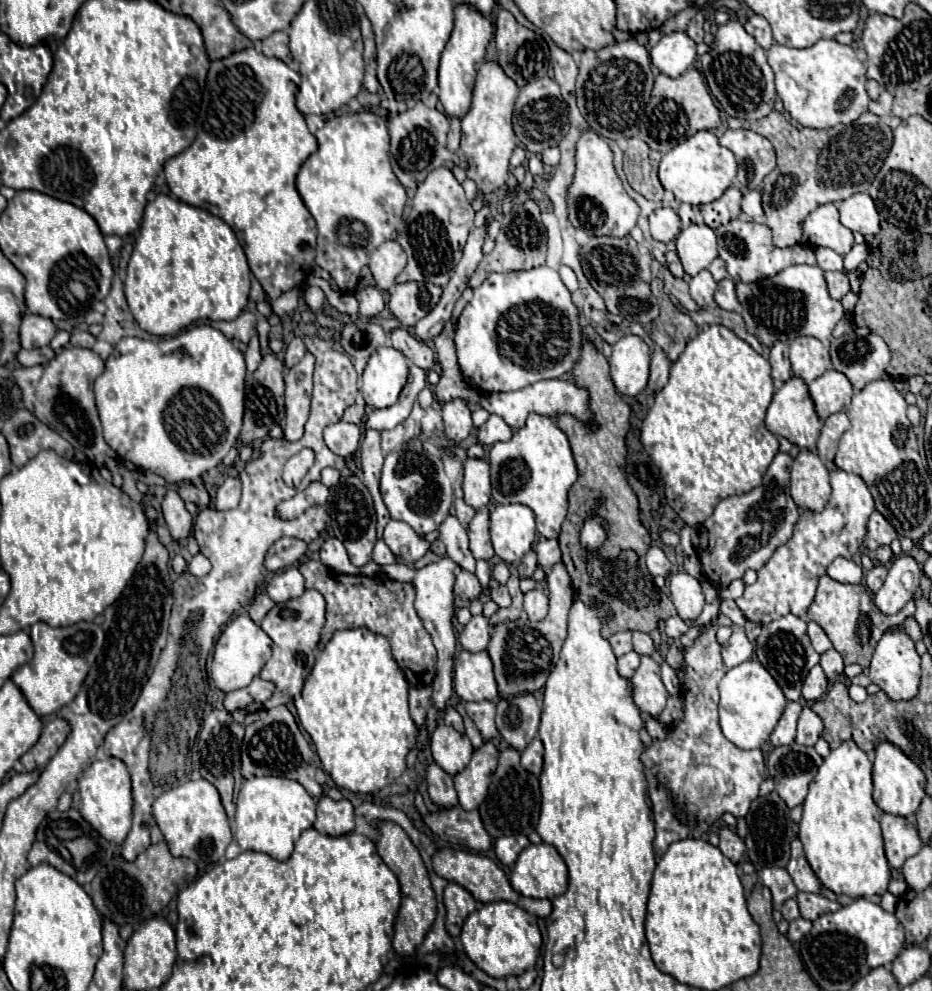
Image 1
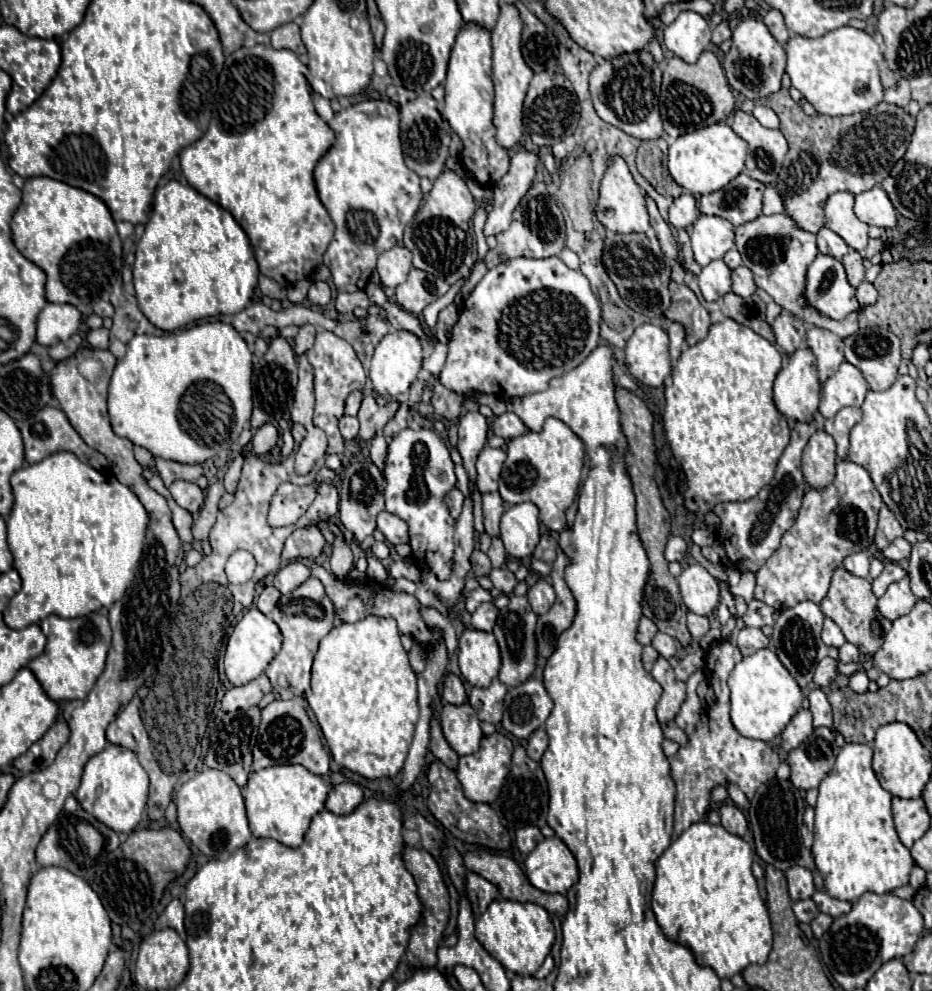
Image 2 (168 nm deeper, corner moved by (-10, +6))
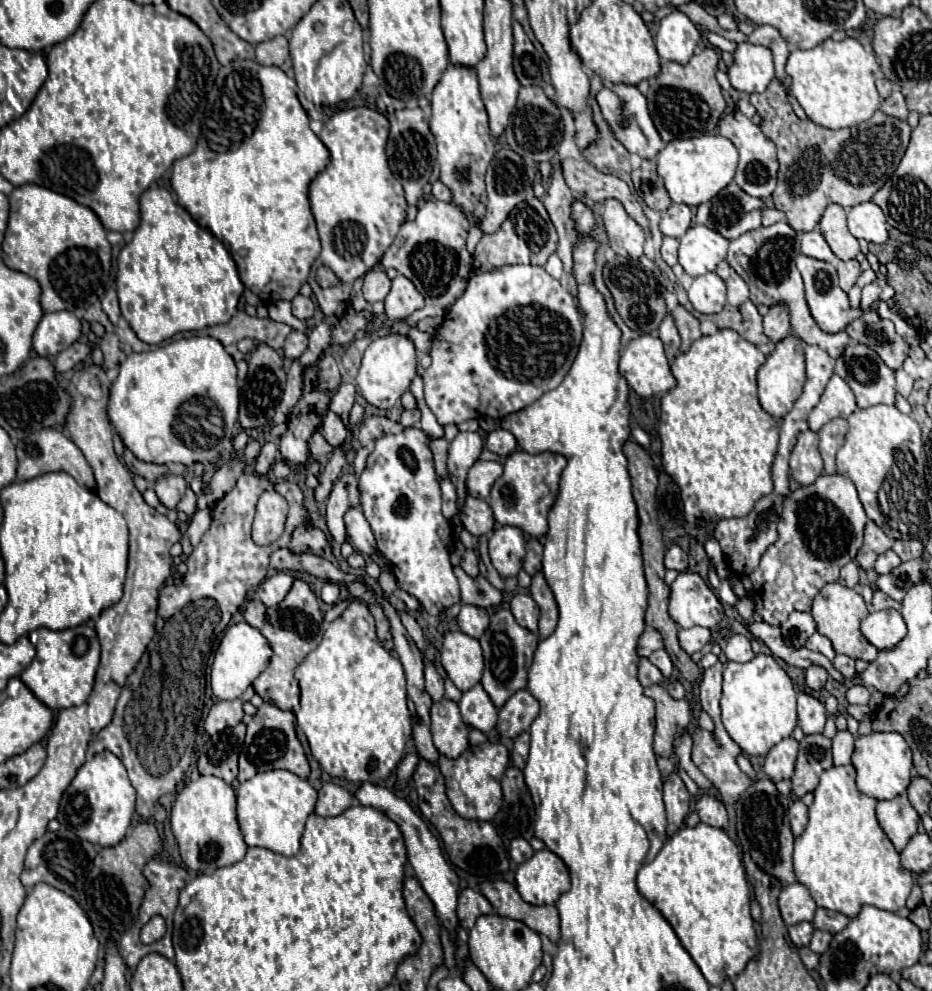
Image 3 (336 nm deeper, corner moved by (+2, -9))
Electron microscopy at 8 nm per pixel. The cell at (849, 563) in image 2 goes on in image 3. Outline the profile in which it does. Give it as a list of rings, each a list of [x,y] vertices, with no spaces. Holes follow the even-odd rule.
[[[848,563],[840,569],[840,579],[838,579],[840,585],[844,587],[858,587],[858,565],[856,563]]]

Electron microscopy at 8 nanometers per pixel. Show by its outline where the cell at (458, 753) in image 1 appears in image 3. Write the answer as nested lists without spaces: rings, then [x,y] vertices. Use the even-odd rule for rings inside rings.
[[[442,699],[432,705],[430,715],[436,749],[448,759],[458,759],[468,749],[468,727],[462,721],[458,705],[450,699]]]

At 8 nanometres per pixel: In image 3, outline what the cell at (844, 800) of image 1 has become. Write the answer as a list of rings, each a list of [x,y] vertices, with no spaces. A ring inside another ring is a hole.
[[[854,765],[832,767],[822,773],[820,785],[814,791],[814,803],[808,809],[808,825],[804,833],[794,841],[794,873],[796,879],[808,887],[814,903],[818,907],[838,911],[846,917],[858,915],[858,907],[874,905],[884,911],[898,911],[906,905],[910,889],[914,885],[910,871],[902,869],[900,855],[880,829],[876,819],[876,801],[862,795],[856,789],[856,769]]]

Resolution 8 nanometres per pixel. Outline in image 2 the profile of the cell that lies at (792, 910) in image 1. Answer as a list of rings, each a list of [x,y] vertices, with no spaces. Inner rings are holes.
[[[800,900],[794,904],[794,914],[796,914],[798,922],[810,922],[810,920],[814,920],[814,916],[820,914],[820,910],[814,904],[814,900]]]

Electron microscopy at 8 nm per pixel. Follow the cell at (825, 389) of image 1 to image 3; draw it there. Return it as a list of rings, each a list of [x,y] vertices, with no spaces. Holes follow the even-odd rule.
[[[832,375],[832,379],[828,381],[820,397],[820,403],[808,415],[808,427],[812,431],[820,431],[828,421],[836,417],[848,419],[848,415],[854,411],[856,411],[856,399],[854,399],[852,389],[842,377]]]

